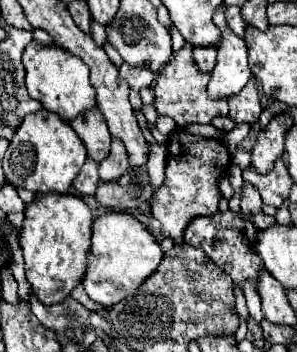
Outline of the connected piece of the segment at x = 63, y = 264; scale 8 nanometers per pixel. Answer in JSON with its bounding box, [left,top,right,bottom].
[20,193,94,305]

